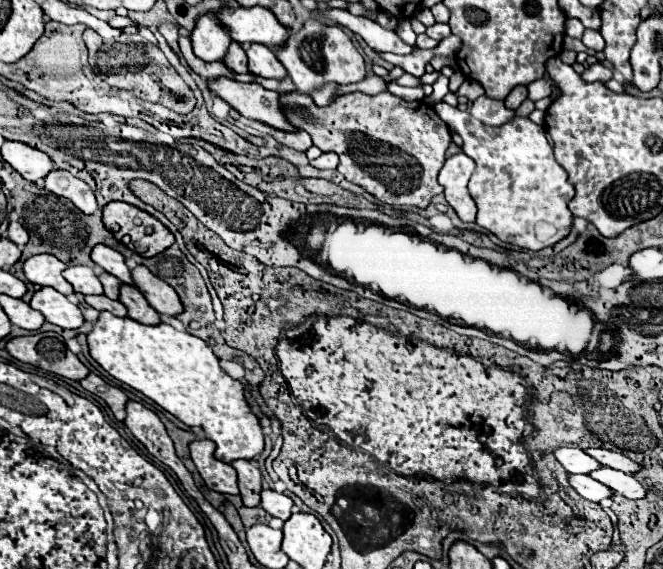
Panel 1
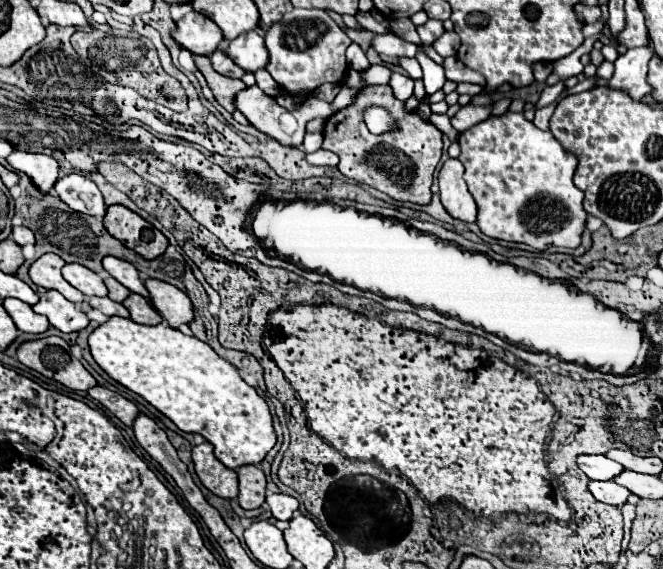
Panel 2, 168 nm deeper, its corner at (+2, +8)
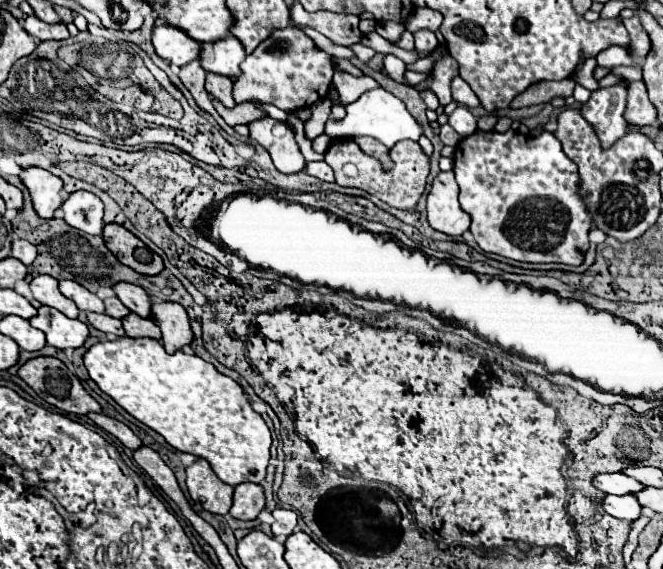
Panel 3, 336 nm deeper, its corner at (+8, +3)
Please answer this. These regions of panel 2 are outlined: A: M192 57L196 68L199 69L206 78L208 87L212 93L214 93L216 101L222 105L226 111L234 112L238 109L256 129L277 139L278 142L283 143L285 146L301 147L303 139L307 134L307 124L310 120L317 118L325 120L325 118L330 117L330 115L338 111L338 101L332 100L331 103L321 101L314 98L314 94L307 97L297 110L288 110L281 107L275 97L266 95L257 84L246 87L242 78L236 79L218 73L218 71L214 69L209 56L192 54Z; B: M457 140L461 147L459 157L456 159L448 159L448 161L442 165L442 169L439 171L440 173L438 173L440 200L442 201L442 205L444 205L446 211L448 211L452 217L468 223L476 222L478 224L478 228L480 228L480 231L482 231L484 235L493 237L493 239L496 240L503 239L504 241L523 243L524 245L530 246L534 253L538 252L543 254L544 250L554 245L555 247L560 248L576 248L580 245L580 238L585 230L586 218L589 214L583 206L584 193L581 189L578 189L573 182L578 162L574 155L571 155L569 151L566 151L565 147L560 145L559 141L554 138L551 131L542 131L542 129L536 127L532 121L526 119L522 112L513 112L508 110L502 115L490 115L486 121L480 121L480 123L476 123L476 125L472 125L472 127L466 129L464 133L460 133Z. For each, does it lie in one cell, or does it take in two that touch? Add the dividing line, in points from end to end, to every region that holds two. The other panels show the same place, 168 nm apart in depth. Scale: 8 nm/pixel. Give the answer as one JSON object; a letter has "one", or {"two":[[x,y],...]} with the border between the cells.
{"A":{"two":[[245,87],[242,87],[233,96],[236,109]]},"B":{"two":[[456,158],[464,167],[462,175],[476,205],[476,221]]}}

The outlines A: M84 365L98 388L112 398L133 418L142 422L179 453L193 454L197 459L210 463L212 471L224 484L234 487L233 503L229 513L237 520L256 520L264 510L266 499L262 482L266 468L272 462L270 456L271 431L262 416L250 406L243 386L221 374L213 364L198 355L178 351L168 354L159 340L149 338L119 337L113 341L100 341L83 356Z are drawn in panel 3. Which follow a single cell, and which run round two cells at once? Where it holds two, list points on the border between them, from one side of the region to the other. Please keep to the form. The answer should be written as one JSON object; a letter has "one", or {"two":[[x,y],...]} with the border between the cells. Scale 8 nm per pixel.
{"A":{"two":[[261,485],[253,482],[242,482],[234,487]]}}

